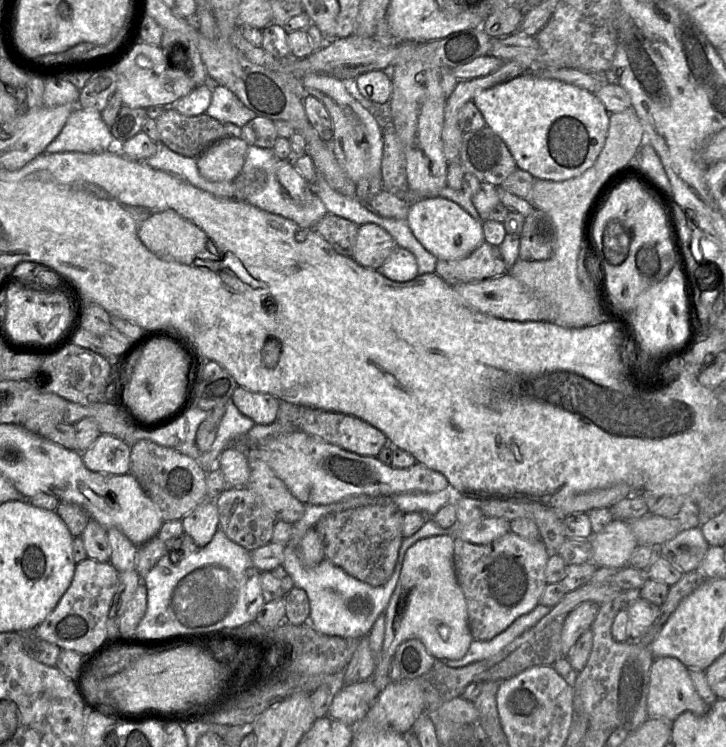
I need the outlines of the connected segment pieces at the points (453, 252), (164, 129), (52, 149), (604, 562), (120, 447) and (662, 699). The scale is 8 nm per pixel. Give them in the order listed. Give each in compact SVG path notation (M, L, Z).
M441 196L415 199L406 222L416 239L437 260L457 260L471 254L484 242L483 223L473 219L460 205Z
M167 107L155 122L161 143L189 158L197 158L212 144L227 137L223 124L205 113L185 116Z
M77 107L44 153L111 151L115 144L101 114Z
M613 520L600 532L590 537L592 564L599 567L620 569L638 546L638 542L627 521Z
M101 433L81 455L93 472L123 475L130 471L131 445L112 435Z
M655 658L650 668L650 680L647 695L647 711L650 718L659 717L673 722L683 712L692 712L695 715L704 715L710 705L697 693L689 669L677 658Z

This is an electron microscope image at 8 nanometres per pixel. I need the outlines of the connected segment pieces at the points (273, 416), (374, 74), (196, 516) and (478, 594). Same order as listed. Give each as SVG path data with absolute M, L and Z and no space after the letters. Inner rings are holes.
M237 386L230 401L255 424L268 425L277 420L280 401L273 395L252 392Z
M371 70L361 73L353 84L363 97L376 105L387 105L391 99L393 83L388 71Z
M207 500L182 519L184 533L193 538L198 548L206 546L219 527L219 512L214 500Z
M512 532L489 544L472 544L459 537L454 542L454 567L458 583L467 603L468 624L474 640L489 641L507 629L517 618L529 613L539 605L547 586L545 568L549 552L544 543L528 541Z

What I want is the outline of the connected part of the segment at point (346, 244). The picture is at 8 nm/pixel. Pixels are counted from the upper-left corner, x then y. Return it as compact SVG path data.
M327 213L313 227L333 249L343 256L352 257L358 227L352 221Z

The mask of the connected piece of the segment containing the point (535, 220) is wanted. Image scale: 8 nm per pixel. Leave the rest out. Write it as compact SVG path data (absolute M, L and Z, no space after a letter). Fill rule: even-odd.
M534 210L525 217L519 236L519 258L522 260L549 259L555 249L556 231L551 218L542 210Z

